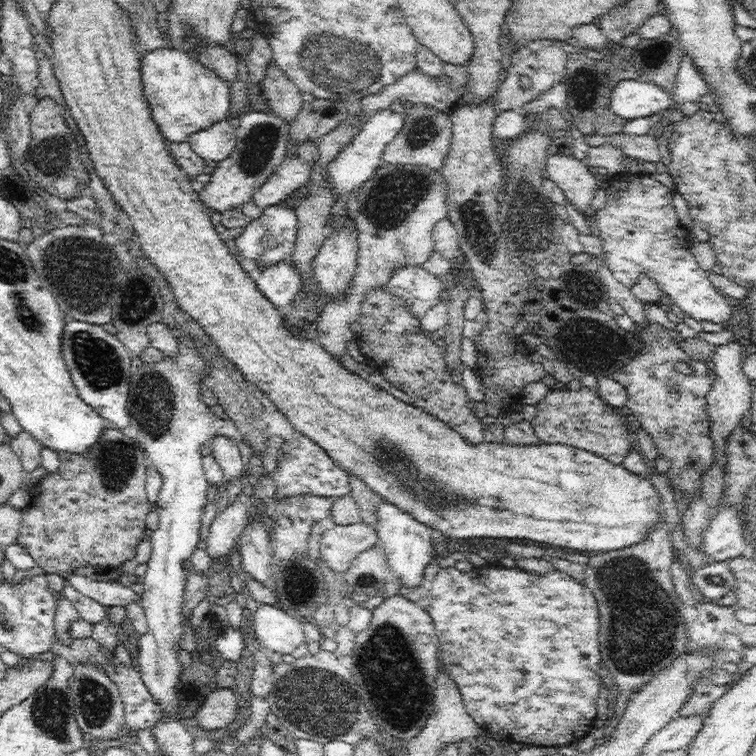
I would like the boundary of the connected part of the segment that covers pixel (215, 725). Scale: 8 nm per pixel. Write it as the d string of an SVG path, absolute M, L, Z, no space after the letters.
M228 688L210 692L202 706L196 710L193 722L204 731L227 727L238 713L237 695Z

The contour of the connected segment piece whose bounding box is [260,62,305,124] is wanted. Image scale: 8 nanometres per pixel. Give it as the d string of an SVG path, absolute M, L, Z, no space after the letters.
M275 64L268 66L267 74L260 83L268 100L270 112L280 115L288 124L297 117L305 96L288 76Z

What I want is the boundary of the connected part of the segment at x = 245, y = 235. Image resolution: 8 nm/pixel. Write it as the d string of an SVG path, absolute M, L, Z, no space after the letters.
M280 205L267 207L260 218L252 219L243 227L242 233L234 241L238 254L236 259L246 273L249 274L251 270L256 269L258 262L268 267L290 258L298 230L296 207Z

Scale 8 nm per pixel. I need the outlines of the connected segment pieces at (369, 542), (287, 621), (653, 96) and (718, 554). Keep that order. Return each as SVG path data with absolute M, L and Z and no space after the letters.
M360 520L325 530L320 540L320 555L329 568L343 576L356 556L378 545L375 527Z
M261 603L252 615L257 644L268 653L290 654L304 642L303 622L275 605Z
M637 78L622 81L616 85L612 90L610 109L629 121L672 108L672 102L674 99L671 92L668 93L654 82Z
M720 504L720 510L702 533L702 554L705 562L727 562L746 554L743 520L730 504Z

